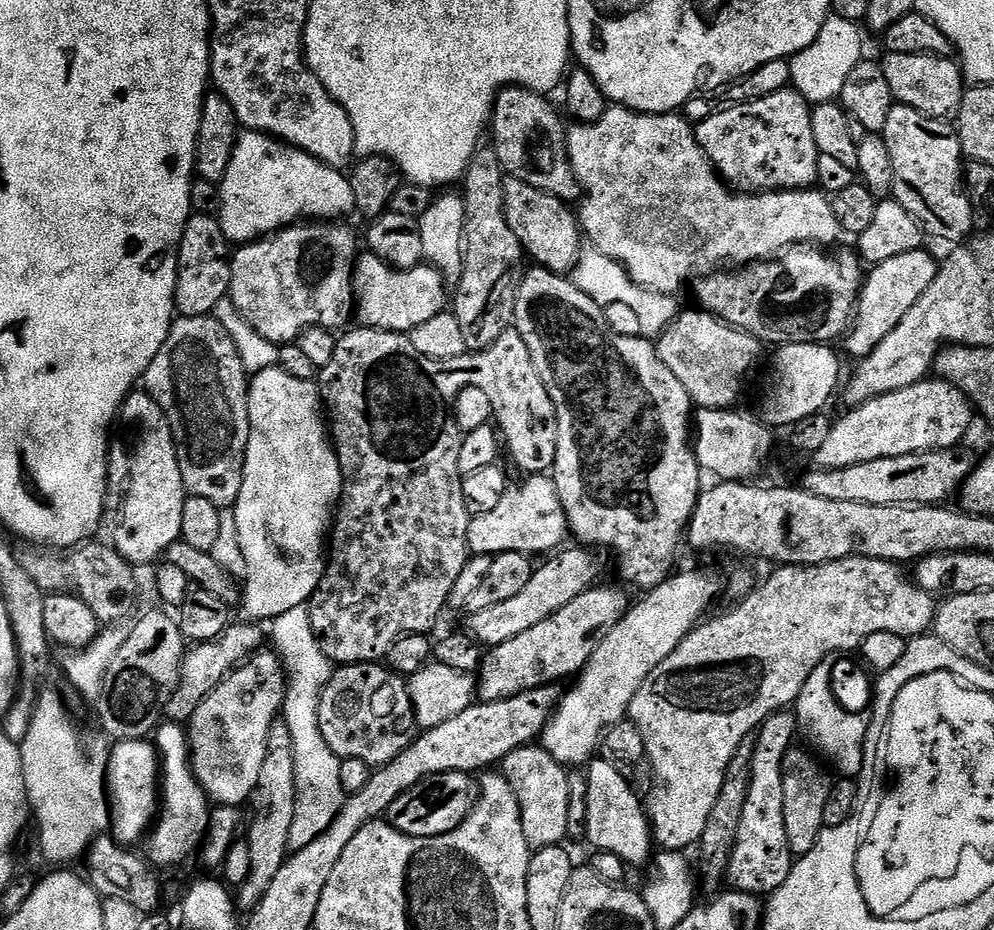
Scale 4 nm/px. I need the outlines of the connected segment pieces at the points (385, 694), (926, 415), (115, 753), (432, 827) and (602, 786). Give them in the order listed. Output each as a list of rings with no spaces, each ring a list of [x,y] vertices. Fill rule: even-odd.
[[[380,662],[345,664],[333,671],[330,682],[320,695],[318,726],[322,730],[322,738],[326,738],[326,746],[330,746],[330,750],[334,750],[334,754],[341,760],[358,758],[374,770],[394,761],[394,758],[398,758],[418,737],[416,715],[414,706],[410,702],[405,677],[393,672],[391,668]]]
[[[939,378],[922,379],[914,386],[875,396],[865,404],[849,407],[847,411],[841,420],[837,419],[833,423],[828,441],[822,446],[822,450],[815,452],[816,468],[849,468],[862,462],[878,462],[878,458],[902,458],[902,454],[952,450],[967,434],[968,427],[972,424],[972,416],[974,417],[972,403],[961,394],[960,389]]]
[[[151,739],[121,740],[111,745],[112,753],[106,756],[106,787],[108,790],[108,807],[112,810],[111,835],[118,843],[125,846],[136,846],[145,839],[158,815],[158,801],[162,791],[162,761],[160,753]]]
[[[448,772],[426,777],[411,786],[389,806],[386,819],[399,832],[411,836],[437,836],[450,834],[472,813],[476,805],[478,784],[469,773]]]
[[[599,758],[587,765],[586,775],[589,784],[589,816],[586,840],[593,844],[593,849],[618,854],[625,865],[644,864],[653,855],[654,837],[652,825],[648,819],[646,804],[636,797],[634,789],[621,769]]]

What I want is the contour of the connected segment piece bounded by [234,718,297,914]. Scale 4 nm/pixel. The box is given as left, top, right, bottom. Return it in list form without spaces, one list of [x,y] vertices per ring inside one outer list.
[[[277,718],[270,726],[270,738],[266,742],[266,762],[262,762],[262,774],[258,774],[258,786],[252,791],[250,809],[252,808],[252,825],[247,825],[246,843],[250,850],[250,874],[246,882],[238,886],[234,899],[239,911],[251,914],[262,902],[263,896],[270,888],[270,882],[277,877],[278,870],[290,857],[290,826],[294,826],[294,810],[296,809],[296,771],[294,770],[294,738],[287,719]]]

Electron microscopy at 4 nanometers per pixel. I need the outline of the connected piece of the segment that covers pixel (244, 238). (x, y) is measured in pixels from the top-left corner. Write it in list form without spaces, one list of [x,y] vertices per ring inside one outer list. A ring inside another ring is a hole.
[[[241,131],[230,170],[219,185],[218,219],[228,241],[236,246],[270,236],[301,218],[344,218],[356,206],[352,181],[341,169],[326,166],[267,132]]]

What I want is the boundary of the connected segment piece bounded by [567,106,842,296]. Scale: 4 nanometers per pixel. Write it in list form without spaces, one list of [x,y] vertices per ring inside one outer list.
[[[609,106],[606,114],[598,118],[598,122],[589,124],[573,123],[567,129],[568,157],[572,163],[574,174],[582,189],[582,199],[578,204],[578,219],[583,235],[592,242],[595,251],[614,258],[632,276],[642,288],[652,292],[660,292],[664,296],[676,296],[684,288],[684,283],[695,281],[702,276],[710,276],[713,272],[727,269],[729,266],[747,266],[775,260],[789,248],[797,246],[832,246],[842,229],[832,209],[831,199],[820,190],[765,190],[762,192],[742,192],[733,190],[722,179],[719,172],[710,162],[710,158],[698,146],[698,138],[693,125],[680,114],[657,114],[655,112],[635,112],[629,108]]]

